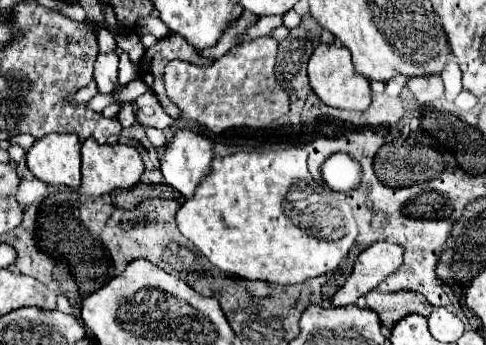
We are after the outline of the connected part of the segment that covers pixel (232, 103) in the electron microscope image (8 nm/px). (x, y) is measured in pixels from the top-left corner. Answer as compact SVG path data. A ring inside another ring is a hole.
M261 36L235 46L205 68L183 60L169 62L165 68L165 88L167 96L181 108L181 120L197 120L219 134L239 126L265 128L275 118L287 114L289 96L273 74L277 46L279 42L273 36Z

